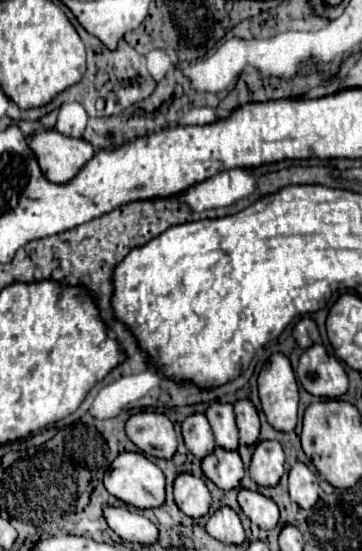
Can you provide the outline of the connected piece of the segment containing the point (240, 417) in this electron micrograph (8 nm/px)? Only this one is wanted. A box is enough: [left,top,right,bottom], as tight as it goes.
[235,400,259,446]

